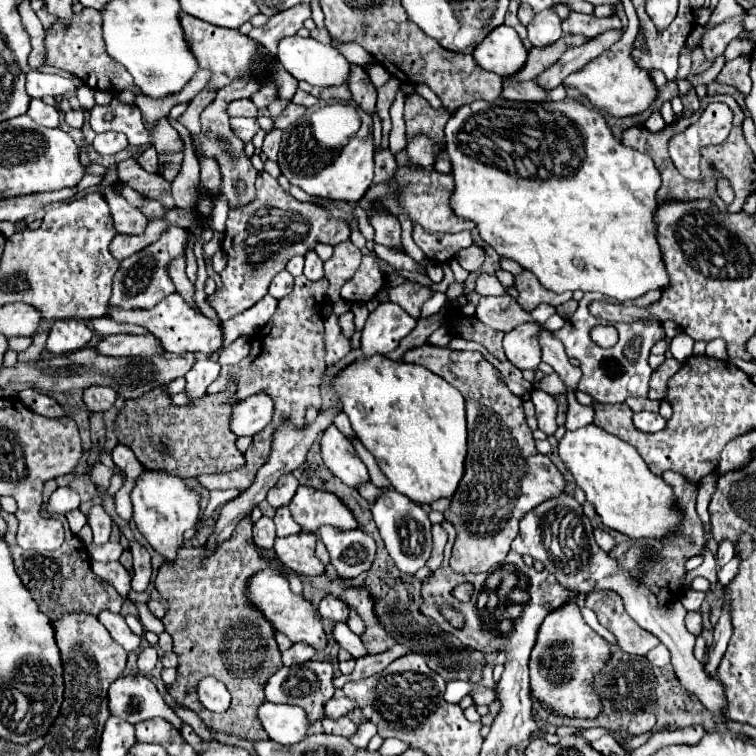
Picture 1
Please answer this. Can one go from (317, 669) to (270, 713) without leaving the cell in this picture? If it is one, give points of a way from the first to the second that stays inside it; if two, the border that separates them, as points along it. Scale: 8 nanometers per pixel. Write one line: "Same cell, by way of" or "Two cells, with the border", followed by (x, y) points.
Two cells, with the border (266, 701), (301, 706), (303, 709), (306, 709), (311, 725)

